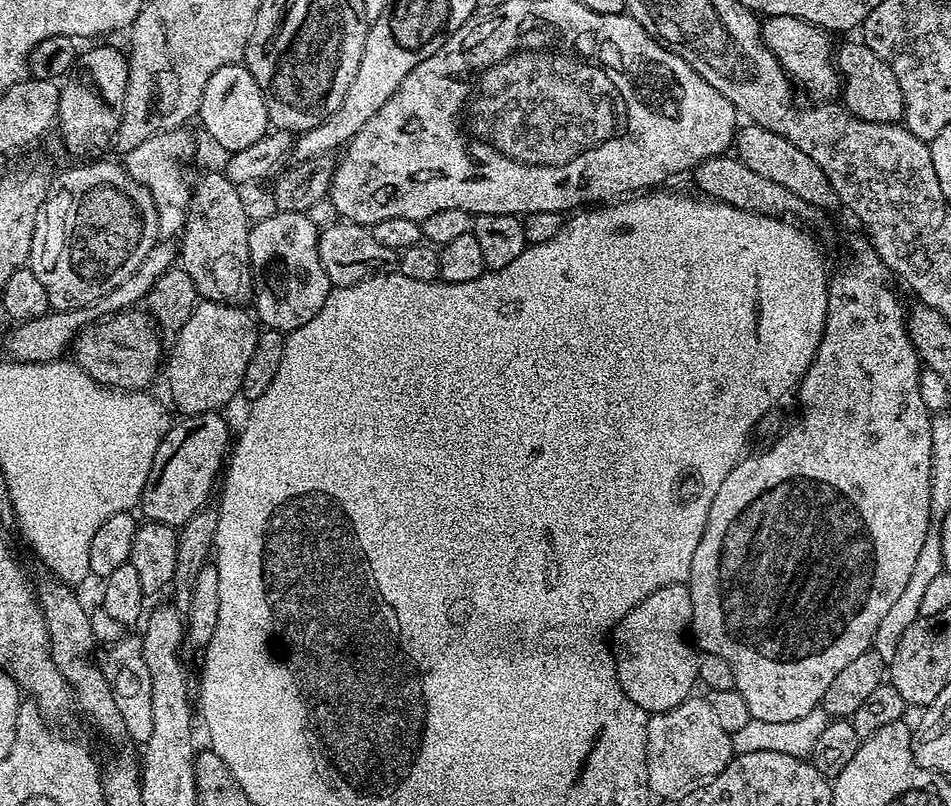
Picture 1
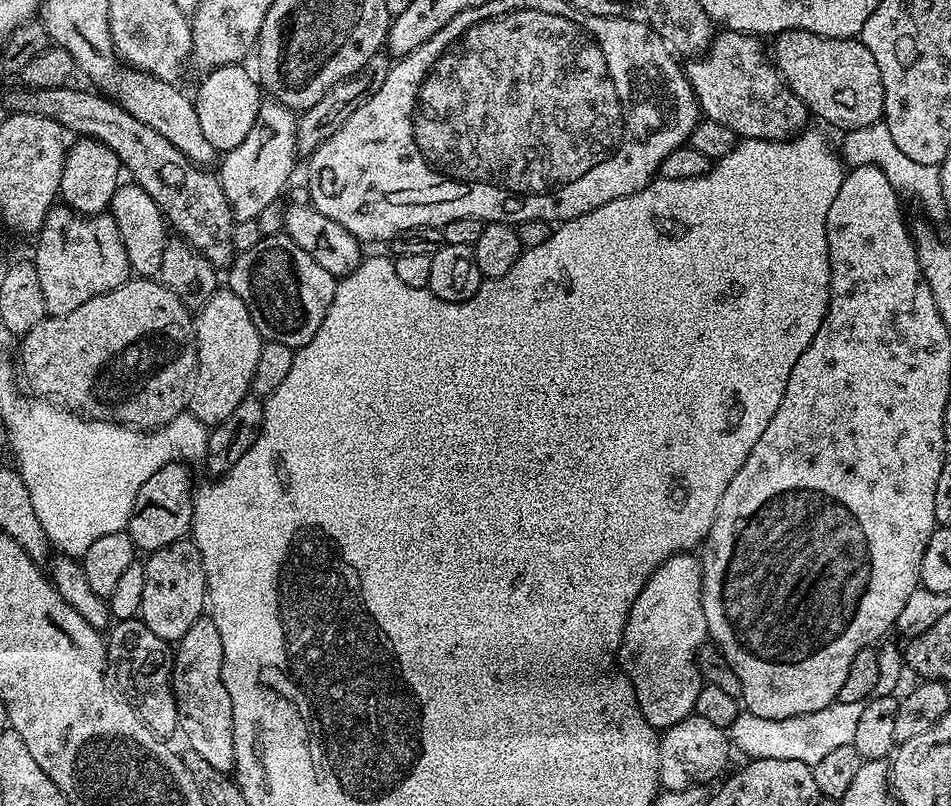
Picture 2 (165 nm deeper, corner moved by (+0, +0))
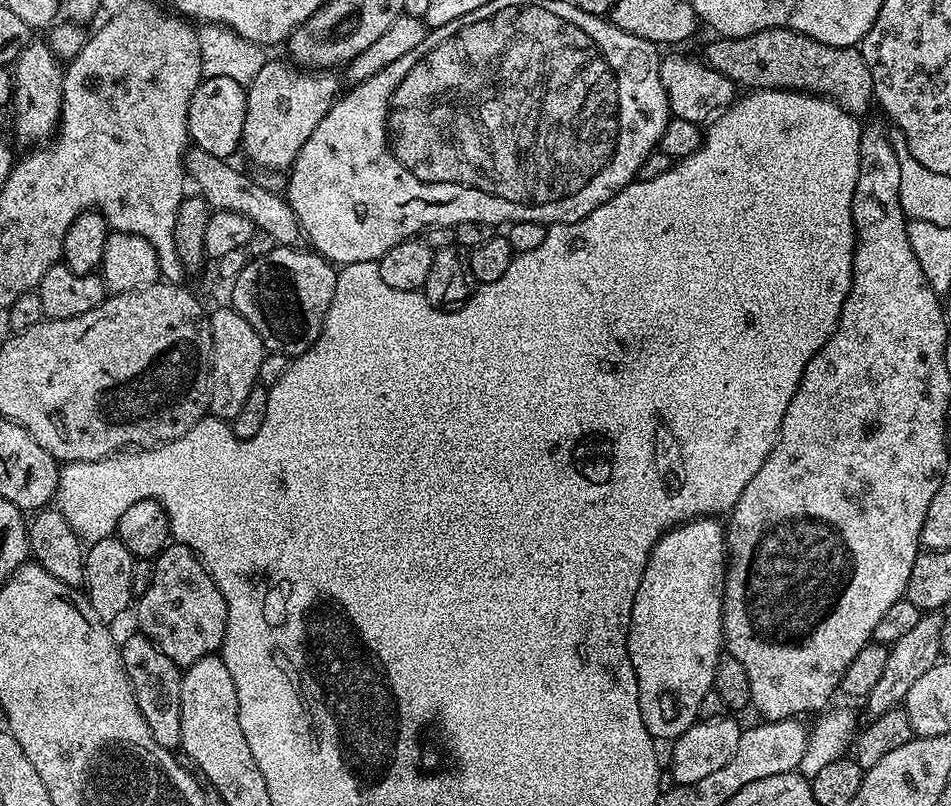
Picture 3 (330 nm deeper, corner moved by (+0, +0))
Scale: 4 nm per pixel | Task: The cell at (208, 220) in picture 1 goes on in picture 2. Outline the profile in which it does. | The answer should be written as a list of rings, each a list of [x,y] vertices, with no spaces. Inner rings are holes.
[[[19,86],[12,88],[4,96],[4,104],[8,107],[9,113],[25,112],[26,114],[38,114],[51,120],[56,120],[69,133],[80,132],[81,137],[95,138],[101,140],[107,148],[113,148],[116,157],[119,158],[121,165],[126,169],[133,181],[139,184],[150,198],[154,198],[157,208],[164,213],[164,219],[173,229],[176,228],[179,235],[188,243],[191,248],[196,248],[214,265],[218,270],[224,270],[231,265],[234,259],[234,249],[232,246],[232,225],[234,217],[232,207],[222,190],[219,179],[212,176],[211,171],[205,170],[201,165],[194,164],[182,150],[178,150],[158,130],[146,126],[146,122],[138,122],[134,114],[130,114],[126,109],[121,108],[115,99],[109,98],[103,94],[97,94],[95,91],[83,92],[80,88],[65,86],[63,88],[29,88]]]

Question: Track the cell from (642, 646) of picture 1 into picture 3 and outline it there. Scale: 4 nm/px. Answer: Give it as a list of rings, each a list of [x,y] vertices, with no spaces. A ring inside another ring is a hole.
[[[701,518],[689,520],[665,534],[648,555],[648,565],[642,574],[642,582],[638,586],[638,594],[634,598],[634,610],[628,623],[628,653],[634,666],[634,674],[638,678],[638,706],[642,710],[642,722],[646,722],[646,730],[657,741],[671,742],[677,740],[691,724],[700,719],[702,698],[713,691],[716,683],[716,667],[722,655],[724,642],[724,614],[722,611],[722,593],[724,590],[724,574],[726,571],[726,528],[719,519]]]

